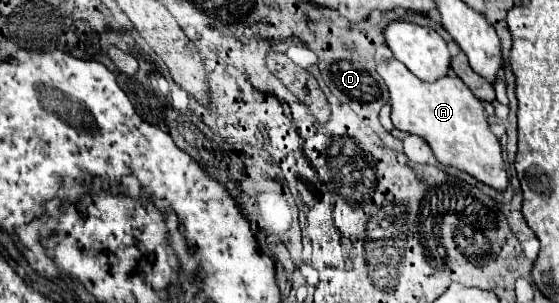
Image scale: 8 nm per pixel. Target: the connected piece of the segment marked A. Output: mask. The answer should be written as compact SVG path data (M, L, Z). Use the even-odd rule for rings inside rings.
M398 59L376 61L376 71L386 81L390 91L392 123L396 129L422 137L440 163L466 171L498 191L506 189L508 177L504 171L500 143L488 127L480 99L472 95L460 77L444 75L432 83L426 83L410 73L410 69Z

